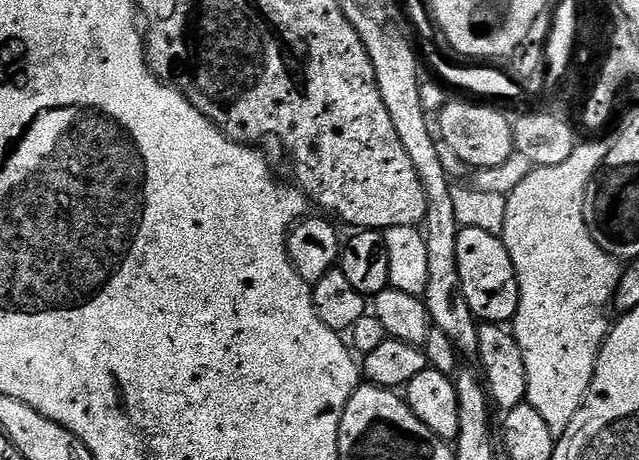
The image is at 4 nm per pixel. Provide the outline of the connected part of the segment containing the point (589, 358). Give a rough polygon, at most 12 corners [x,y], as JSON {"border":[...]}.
{"border":[[579,143],[507,195],[527,401],[583,408],[623,272],[584,219]]}

